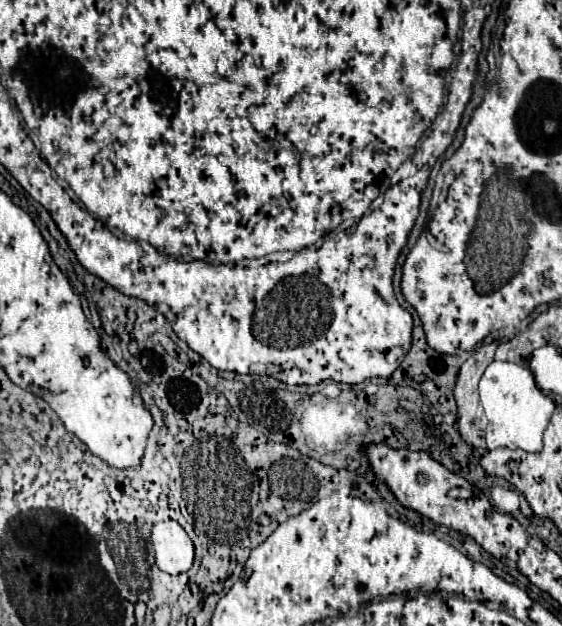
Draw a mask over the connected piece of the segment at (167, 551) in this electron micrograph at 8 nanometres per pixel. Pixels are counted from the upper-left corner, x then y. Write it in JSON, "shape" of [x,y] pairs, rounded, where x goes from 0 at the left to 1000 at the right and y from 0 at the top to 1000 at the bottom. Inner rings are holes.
{"shape":[[[301,829],[272,839],[269,867],[276,880],[279,906],[301,919],[319,919],[340,909],[343,903],[343,864],[329,845]]]}

